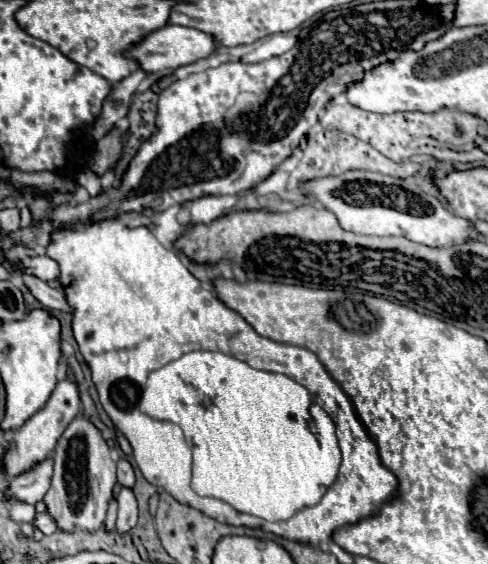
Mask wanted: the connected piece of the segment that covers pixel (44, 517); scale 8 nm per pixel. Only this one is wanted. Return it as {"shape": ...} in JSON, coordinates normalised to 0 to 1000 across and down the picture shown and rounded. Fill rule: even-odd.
{"shape":[[[74,911],[74,936],[86,940],[90,947],[111,947],[111,943],[119,943],[115,926],[111,926],[107,915],[98,915],[98,911]]]}

